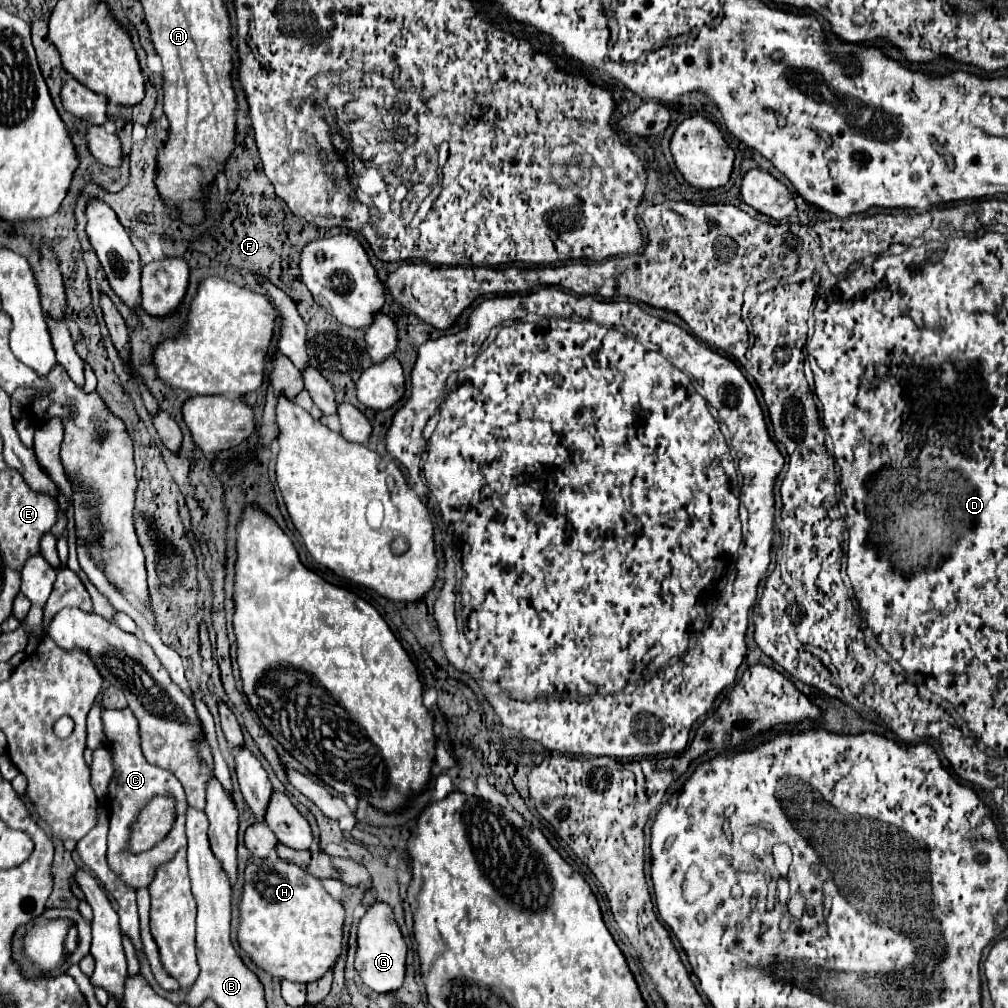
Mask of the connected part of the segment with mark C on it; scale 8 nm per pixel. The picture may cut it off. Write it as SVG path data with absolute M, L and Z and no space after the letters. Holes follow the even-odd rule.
M125 708L125 710L103 710L101 712L101 720L103 720L103 732L105 732L105 740L107 740L107 748L111 754L111 762L115 768L115 774L109 782L109 792L107 792L107 800L109 800L109 820L111 820L111 828L109 828L109 850L107 850L107 864L109 868L133 890L139 888L147 888L153 878L155 872L161 864L167 864L177 850L187 846L187 838L185 838L185 792L183 786L179 784L179 780L175 776L171 776L171 772L161 770L157 766L151 766L143 752L141 752L141 736L139 736L139 722L135 718L135 714ZM155 796L173 796L175 800L175 822L171 826L171 830L167 832L165 840L159 840L153 848L141 852L141 854L133 854L129 850L129 842L131 842L131 828L139 816L139 812L151 802L151 798Z

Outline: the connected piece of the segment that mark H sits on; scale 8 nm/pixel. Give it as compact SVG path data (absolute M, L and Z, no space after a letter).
M267 856L263 860L251 858L249 864L245 866L245 884L239 902L237 940L241 950L267 974L303 984L319 980L337 962L337 956L341 952L343 920L345 920L343 906L325 892L321 880L317 880L309 872L303 872L303 868L279 856Z

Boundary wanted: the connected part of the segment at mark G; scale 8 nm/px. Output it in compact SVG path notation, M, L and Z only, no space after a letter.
M381 900L369 902L363 914L363 922L357 924L355 970L359 972L361 980L375 992L391 992L393 988L399 988L405 976L405 956L407 956L407 946L395 922L391 906Z

